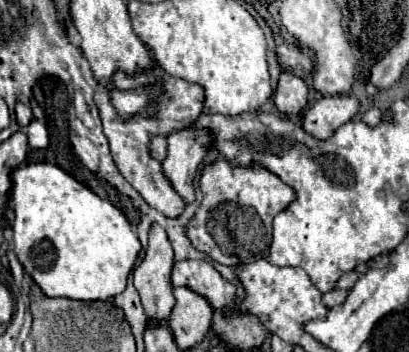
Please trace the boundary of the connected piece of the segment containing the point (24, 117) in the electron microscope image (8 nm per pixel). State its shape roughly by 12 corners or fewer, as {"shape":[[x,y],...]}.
{"shape":[[18,101],[16,119],[22,129],[32,121],[30,107]]}

